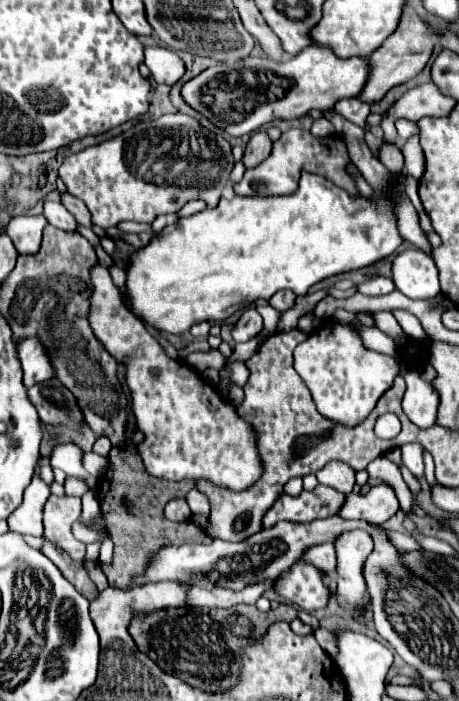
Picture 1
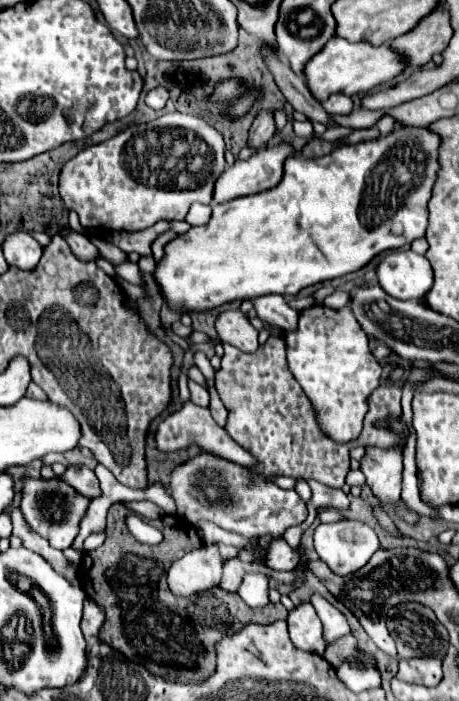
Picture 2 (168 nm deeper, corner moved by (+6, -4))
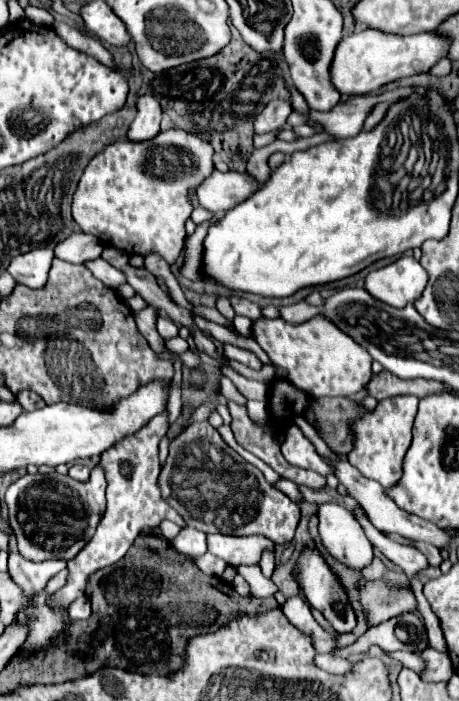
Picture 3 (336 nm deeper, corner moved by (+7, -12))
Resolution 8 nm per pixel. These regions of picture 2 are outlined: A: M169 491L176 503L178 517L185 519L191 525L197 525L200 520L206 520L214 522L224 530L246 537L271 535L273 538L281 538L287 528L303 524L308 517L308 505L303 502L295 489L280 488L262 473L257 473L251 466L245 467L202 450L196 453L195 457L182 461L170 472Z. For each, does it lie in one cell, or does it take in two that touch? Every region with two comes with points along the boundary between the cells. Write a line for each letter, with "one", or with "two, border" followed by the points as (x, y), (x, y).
A: one

